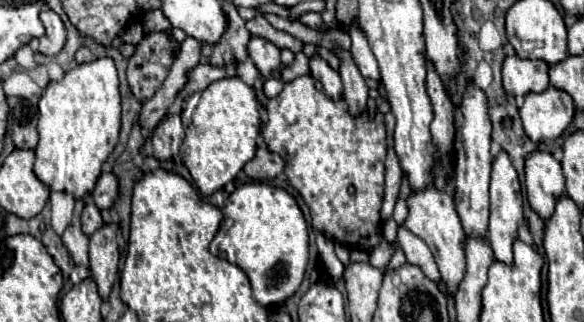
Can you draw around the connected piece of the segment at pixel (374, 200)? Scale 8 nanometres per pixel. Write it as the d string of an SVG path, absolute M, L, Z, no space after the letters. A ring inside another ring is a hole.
M311 76L295 78L285 84L283 92L267 102L269 122L263 128L263 138L271 152L285 158L285 174L289 184L303 196L311 210L313 228L323 232L333 242L347 246L349 250L371 252L381 240L381 202L383 202L383 182L385 182L385 126L383 114L377 112L375 120L367 114L355 118L347 112L345 100L331 100L323 90L315 86ZM349 186L355 186L355 194L349 194Z

